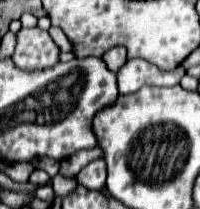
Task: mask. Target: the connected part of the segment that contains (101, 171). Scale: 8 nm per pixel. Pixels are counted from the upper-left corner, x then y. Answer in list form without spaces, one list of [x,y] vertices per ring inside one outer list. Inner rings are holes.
[[[100,158],[100,160],[90,162],[86,168],[80,170],[76,180],[90,190],[102,190],[106,186],[106,164],[104,164],[104,160]]]

